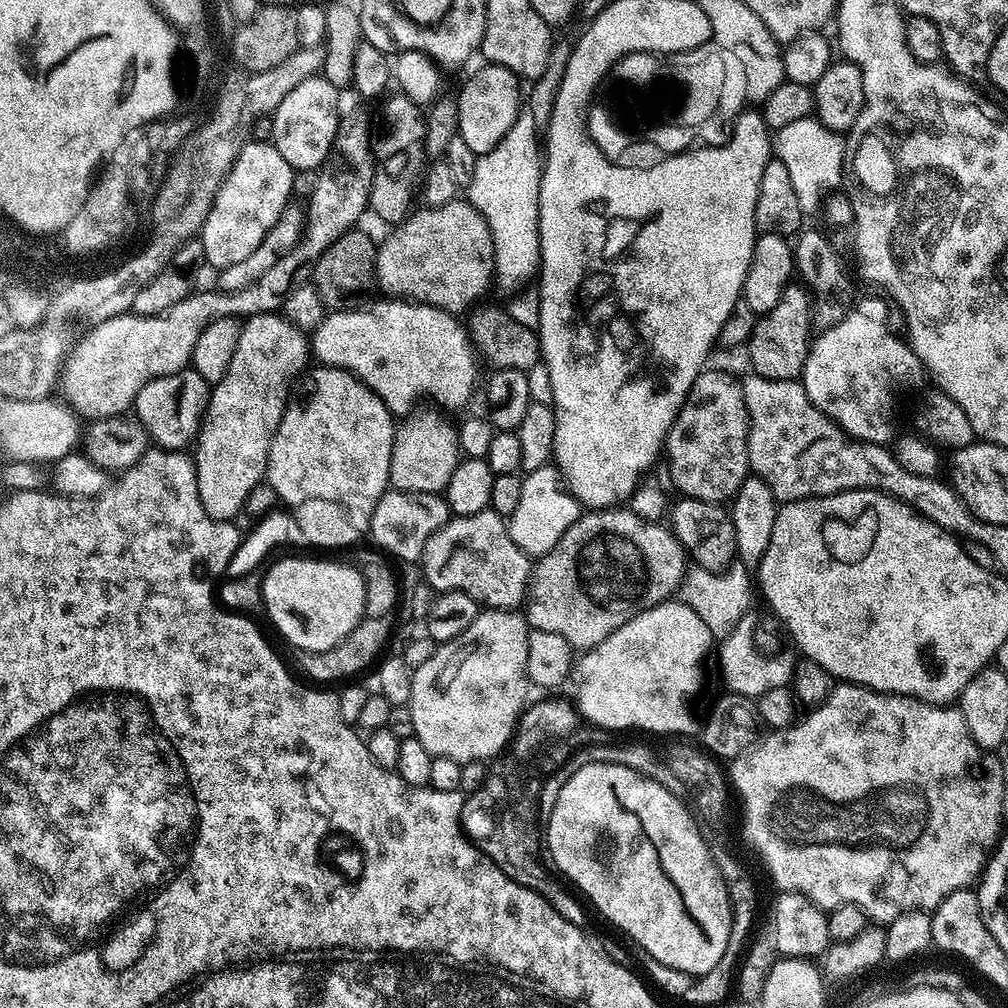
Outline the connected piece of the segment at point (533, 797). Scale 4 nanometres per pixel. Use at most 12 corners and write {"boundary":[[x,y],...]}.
{"boundary":[[571,699],[529,703],[465,799],[464,835],[571,924],[542,856],[540,791],[609,743]]}

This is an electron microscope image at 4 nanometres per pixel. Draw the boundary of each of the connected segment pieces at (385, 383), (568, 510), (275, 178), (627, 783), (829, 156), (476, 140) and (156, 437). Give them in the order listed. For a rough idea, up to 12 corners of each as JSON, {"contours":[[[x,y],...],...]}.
{"contours":[[[403,298],[332,310],[310,352],[403,418],[460,408],[477,357],[455,315]],[[547,464],[522,478],[508,533],[529,557],[548,553],[582,514]],[[245,144],[198,237],[213,269],[250,258],[293,199],[294,169]],[[582,766],[546,852],[639,951],[693,978],[730,885],[660,780]],[[807,118],[776,130],[772,151],[805,214],[835,189],[845,137]],[[485,63],[456,96],[458,134],[476,157],[522,111],[521,77]],[[189,366],[146,382],[134,416],[153,445],[197,439],[210,385]]]}

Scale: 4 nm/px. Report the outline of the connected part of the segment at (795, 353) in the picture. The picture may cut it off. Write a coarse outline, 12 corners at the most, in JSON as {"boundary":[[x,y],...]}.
{"boundary":[[789,283],[763,313],[746,353],[751,371],[796,380],[813,332],[810,293]]}

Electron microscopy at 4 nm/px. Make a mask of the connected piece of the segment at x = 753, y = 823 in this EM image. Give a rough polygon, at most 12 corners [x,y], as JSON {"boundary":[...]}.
{"boundary":[[840,682],[736,757],[780,892],[886,926],[979,881],[959,707]]}

